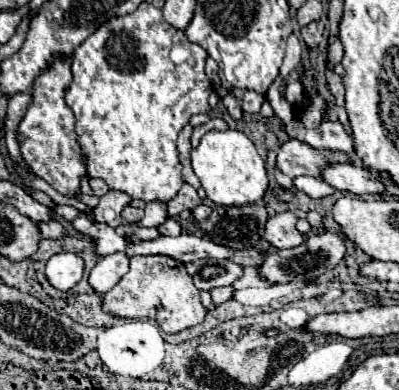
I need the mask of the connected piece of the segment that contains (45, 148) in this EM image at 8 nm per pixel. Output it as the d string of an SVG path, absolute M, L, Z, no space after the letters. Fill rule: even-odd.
M72 58L58 60L50 66L48 72L36 78L34 92L32 92L34 100L28 106L16 130L20 152L26 164L36 172L36 176L44 178L52 188L56 188L60 194L66 194L66 196L74 196L76 192L80 192L80 176L86 174L86 166L80 158L82 154L74 132L76 120L72 110L64 102L66 88L72 80L70 64L72 64Z

